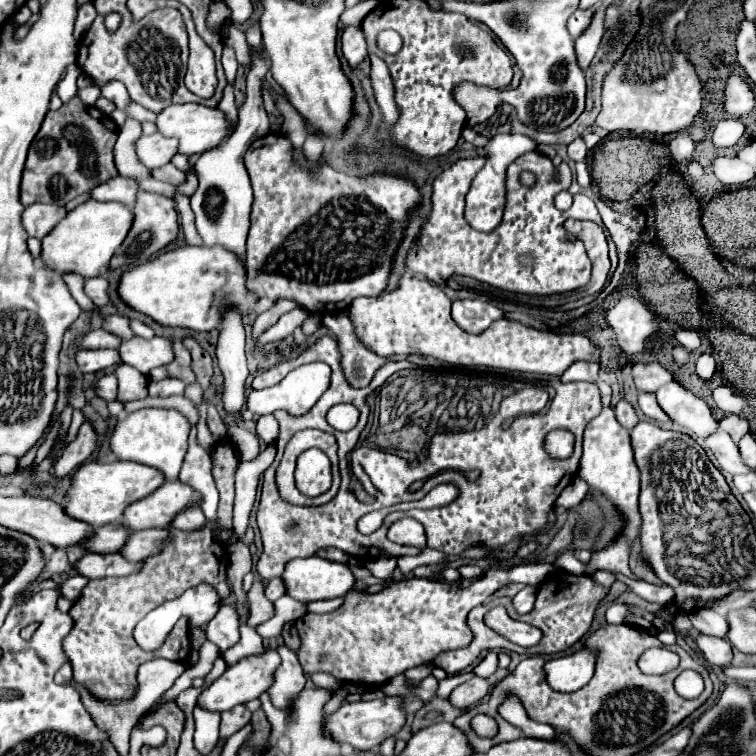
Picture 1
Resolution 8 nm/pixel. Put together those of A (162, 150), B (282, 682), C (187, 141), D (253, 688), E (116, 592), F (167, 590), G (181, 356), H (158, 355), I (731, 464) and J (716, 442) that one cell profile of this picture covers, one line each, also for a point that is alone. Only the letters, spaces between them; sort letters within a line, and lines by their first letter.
A
B
C
D
E F
G
H
I J

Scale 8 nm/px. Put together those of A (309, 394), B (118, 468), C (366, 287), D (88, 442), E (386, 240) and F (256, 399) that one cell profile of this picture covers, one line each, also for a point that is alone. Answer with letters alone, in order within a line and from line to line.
A F
B
C E
D

